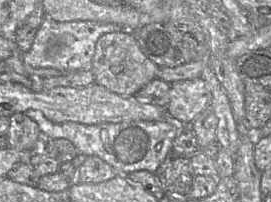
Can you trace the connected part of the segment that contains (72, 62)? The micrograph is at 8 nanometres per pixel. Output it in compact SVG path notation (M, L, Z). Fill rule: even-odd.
M44 17L37 29L31 49L26 53L17 52L22 58L25 67L53 68L61 72L76 72L88 69L98 39L107 33L130 31L113 23L94 21L58 22L49 17Z

